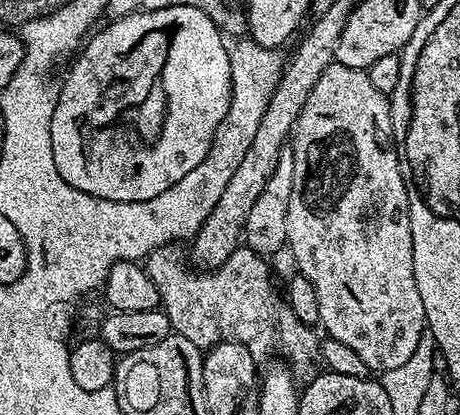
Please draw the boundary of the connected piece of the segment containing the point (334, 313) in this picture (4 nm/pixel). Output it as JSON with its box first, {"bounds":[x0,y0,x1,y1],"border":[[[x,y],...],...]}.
{"bounds":[286,63,427,374],"border":[[[340,63],[330,64],[324,74],[320,74],[320,82],[312,86],[308,94],[308,102],[304,102],[304,110],[300,110],[298,121],[292,133],[294,150],[294,173],[292,174],[292,198],[288,201],[288,234],[286,242],[288,252],[294,255],[298,263],[297,271],[315,288],[316,302],[319,303],[321,327],[326,327],[325,335],[332,340],[344,342],[364,361],[367,370],[381,374],[403,365],[411,358],[420,336],[427,329],[424,302],[420,299],[420,290],[416,290],[416,274],[412,266],[412,226],[408,214],[408,194],[404,186],[404,178],[398,161],[398,149],[394,143],[394,131],[390,121],[390,101],[387,93],[376,90],[372,86],[369,71],[344,66]]]}

